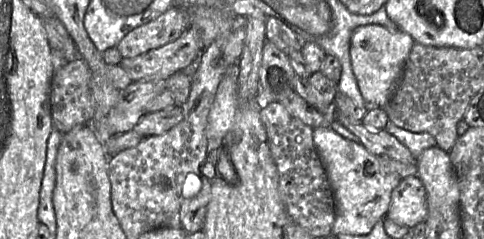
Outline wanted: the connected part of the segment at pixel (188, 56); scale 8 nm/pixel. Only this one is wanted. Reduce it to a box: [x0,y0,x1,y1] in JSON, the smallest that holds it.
[120,26,203,82]

